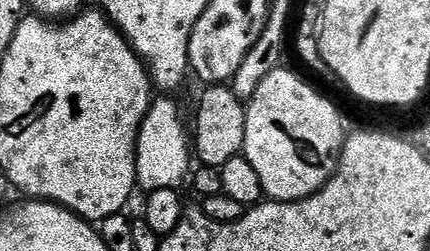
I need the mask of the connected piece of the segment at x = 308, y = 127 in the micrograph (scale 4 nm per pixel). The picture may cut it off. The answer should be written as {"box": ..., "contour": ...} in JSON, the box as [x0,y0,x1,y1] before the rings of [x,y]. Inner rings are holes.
{"box":[241,69,345,203],"contour":[[[286,69],[269,73],[269,77],[265,77],[265,81],[261,81],[257,93],[253,93],[253,97],[246,100],[245,106],[247,108],[247,116],[245,117],[245,141],[243,142],[241,154],[249,161],[249,165],[253,165],[253,170],[257,173],[257,177],[261,177],[261,189],[268,200],[277,203],[292,203],[298,199],[307,199],[313,193],[320,191],[334,177],[336,169],[339,168],[339,156],[343,154],[343,144],[345,142],[343,119],[339,116],[338,109],[321,92],[314,91],[301,76],[294,75],[293,72],[286,71]]]}

